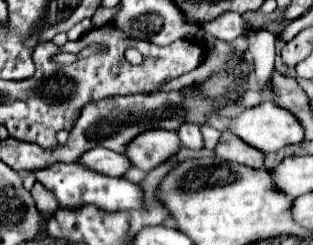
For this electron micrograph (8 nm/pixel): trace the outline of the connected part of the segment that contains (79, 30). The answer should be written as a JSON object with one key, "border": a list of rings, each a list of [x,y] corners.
{"border":[[[85,19],[85,21],[77,23],[67,32],[68,40],[75,41],[82,37],[85,33],[88,33],[91,29],[92,21],[89,21],[89,19]]]}

